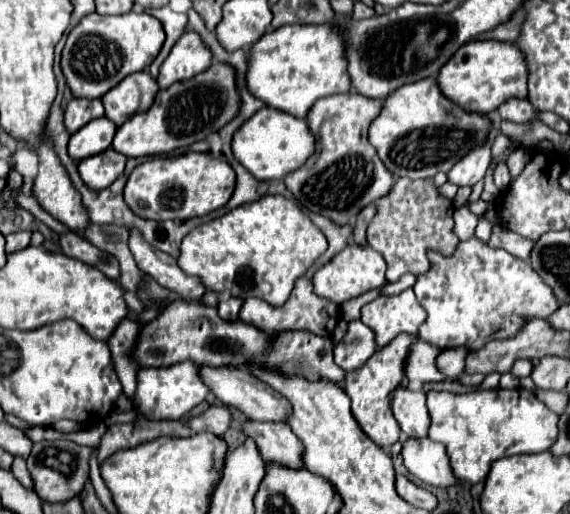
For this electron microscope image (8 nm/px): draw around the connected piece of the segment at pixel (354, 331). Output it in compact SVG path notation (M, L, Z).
M354 320L348 324L342 342L334 346L334 360L342 370L350 372L360 368L374 352L376 352L374 332L360 320Z

